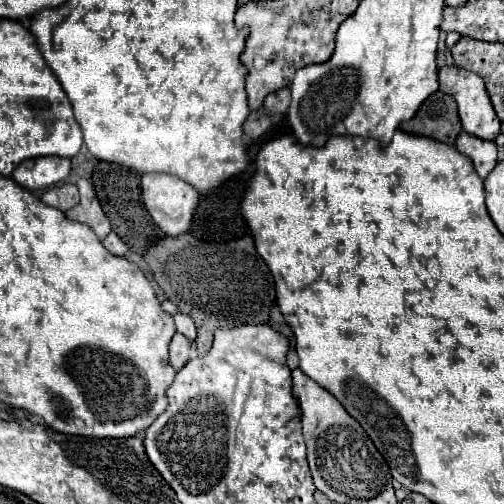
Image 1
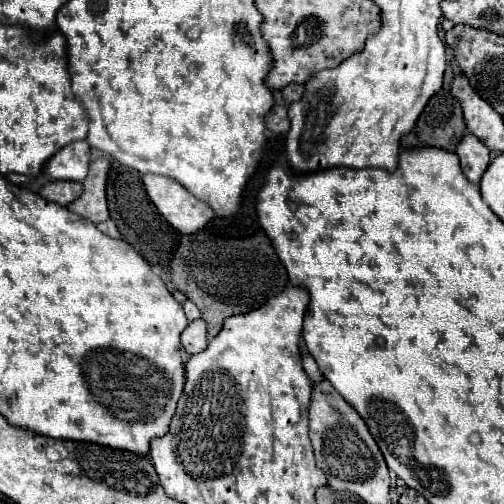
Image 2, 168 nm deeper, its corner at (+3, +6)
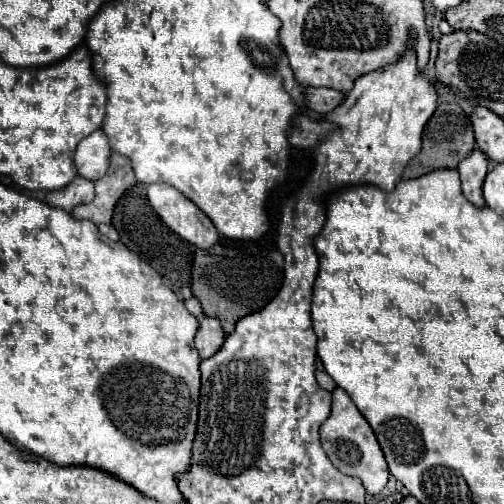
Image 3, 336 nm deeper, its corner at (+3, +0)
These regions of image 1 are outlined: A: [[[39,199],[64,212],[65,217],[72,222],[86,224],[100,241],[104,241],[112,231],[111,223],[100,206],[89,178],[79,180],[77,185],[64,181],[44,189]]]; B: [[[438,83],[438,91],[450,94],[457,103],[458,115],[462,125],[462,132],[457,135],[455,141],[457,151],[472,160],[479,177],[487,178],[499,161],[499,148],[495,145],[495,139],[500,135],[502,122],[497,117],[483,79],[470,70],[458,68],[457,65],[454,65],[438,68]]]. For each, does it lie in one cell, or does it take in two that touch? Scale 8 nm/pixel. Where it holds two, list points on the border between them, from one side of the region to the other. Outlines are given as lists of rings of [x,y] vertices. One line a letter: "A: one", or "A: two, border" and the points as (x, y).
A: two, border (77, 185), (79, 198), (74, 205), (64, 212)
B: two, border (462, 131), (478, 137), (494, 141)

